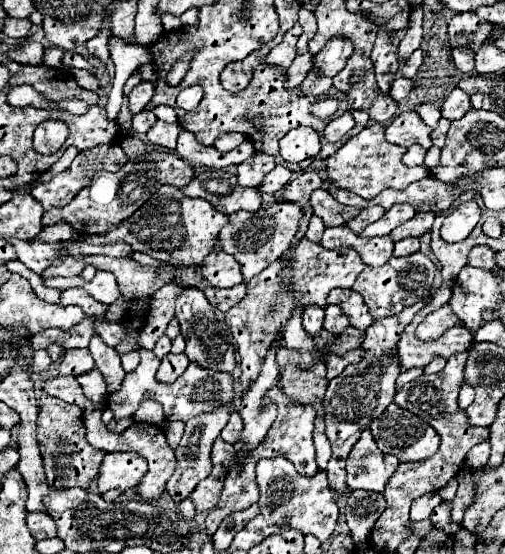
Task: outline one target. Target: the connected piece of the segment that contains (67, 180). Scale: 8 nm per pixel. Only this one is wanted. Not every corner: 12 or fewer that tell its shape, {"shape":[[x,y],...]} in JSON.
{"shape":[[119,142],[83,150],[65,172],[31,190],[45,210],[65,206],[101,170],[129,158]]}

